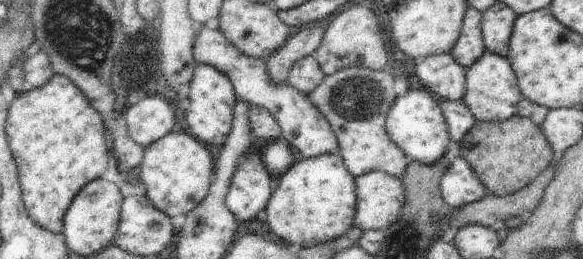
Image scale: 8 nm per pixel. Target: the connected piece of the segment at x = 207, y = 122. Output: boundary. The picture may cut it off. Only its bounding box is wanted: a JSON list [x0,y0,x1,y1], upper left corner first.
[186,64,237,145]

